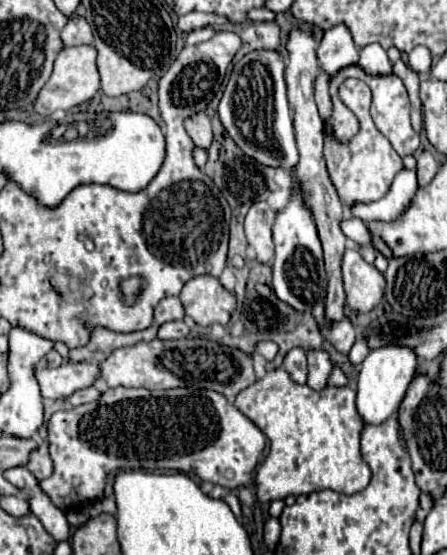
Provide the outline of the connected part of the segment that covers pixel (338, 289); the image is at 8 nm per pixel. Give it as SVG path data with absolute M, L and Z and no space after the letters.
M292 27L286 39L286 49L288 49L288 61L286 61L286 89L288 89L288 101L294 107L294 129L296 129L296 145L300 153L300 161L296 165L296 183L306 191L308 195L308 205L312 209L316 229L324 247L324 263L326 263L326 273L328 273L328 289L326 289L326 301L324 301L324 315L326 315L326 325L336 323L338 319L344 317L344 287L342 287L342 273L340 273L340 263L344 255L344 241L346 235L340 229L340 223L344 219L344 207L338 199L338 193L328 177L326 165L324 165L324 155L322 155L322 119L318 115L316 103L314 103L314 79L318 75L318 59L316 59L316 39L312 31Z

